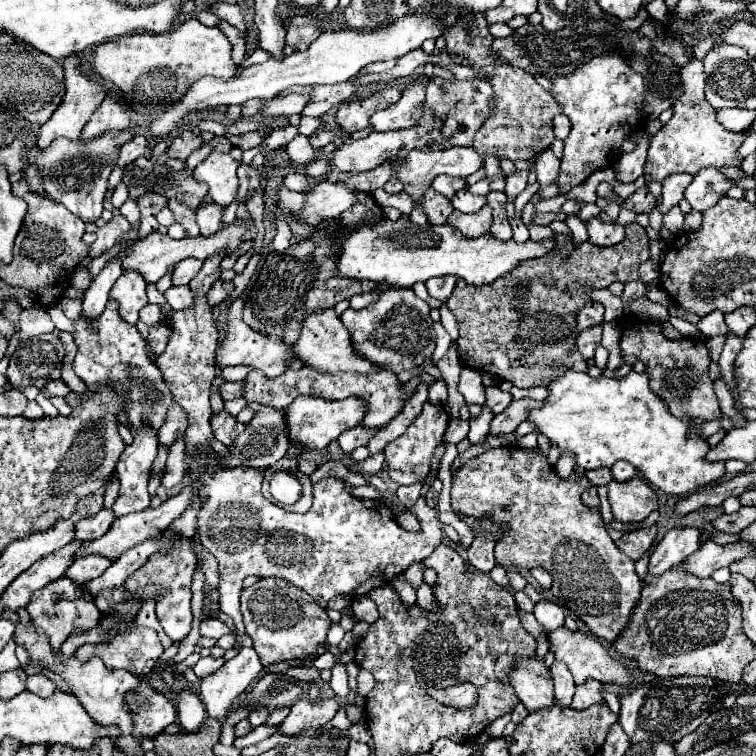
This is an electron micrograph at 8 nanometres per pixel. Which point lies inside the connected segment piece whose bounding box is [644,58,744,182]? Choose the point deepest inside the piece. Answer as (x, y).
(693, 139)

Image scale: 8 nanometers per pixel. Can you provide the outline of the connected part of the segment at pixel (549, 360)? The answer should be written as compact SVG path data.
M626 224L624 228L626 228L624 240L608 248L598 248L590 242L574 244L572 234L556 234L554 250L550 254L520 262L510 274L496 278L492 284L470 286L458 280L446 306L452 310L454 318L458 320L460 336L456 344L458 344L460 362L478 372L486 372L494 378L508 380L518 388L534 388L540 384L546 386L550 378L558 376L564 370L586 372L588 364L582 358L582 354L578 354L576 348L578 312L590 302L592 290L606 288L612 282L624 284L630 280L638 280L638 266L650 258L650 240L646 236L646 230L640 224Z

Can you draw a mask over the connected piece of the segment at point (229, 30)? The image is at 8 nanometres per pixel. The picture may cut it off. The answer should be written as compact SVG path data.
M220 18L220 22L218 22L218 28L226 34L226 38L228 38L230 44L232 44L232 58L234 58L234 62L236 62L236 64L242 64L244 54L246 54L246 34L242 34L238 28L230 26L230 24L228 24L226 20L222 20L222 18Z

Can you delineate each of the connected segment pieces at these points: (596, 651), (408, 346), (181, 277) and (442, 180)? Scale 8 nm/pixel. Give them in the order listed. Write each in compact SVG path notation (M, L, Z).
M556 628L552 632L546 632L546 638L548 638L548 644L550 644L548 650L556 656L558 662L564 662L568 666L568 670L572 672L576 684L582 684L588 678L594 678L602 684L618 684L620 688L632 688L634 668L624 666L622 662L618 662L612 656L612 652L602 644L602 640L594 638L592 634L586 634L586 632L580 632L580 630L572 632L568 628Z
M386 288L380 292L376 302L362 310L348 308L340 320L350 332L354 350L380 370L390 370L394 374L400 374L402 370L414 370L418 364L424 364L426 354L432 354L436 348L436 332L430 318L430 306L410 288Z
M186 258L186 260L182 260L176 268L174 268L174 272L172 272L172 284L188 284L196 274L198 274L198 270L202 268L202 262L200 260L194 260L194 258Z
M438 176L432 182L432 188L446 198L452 198L464 186L466 186L466 182L462 178L452 178L452 176Z

